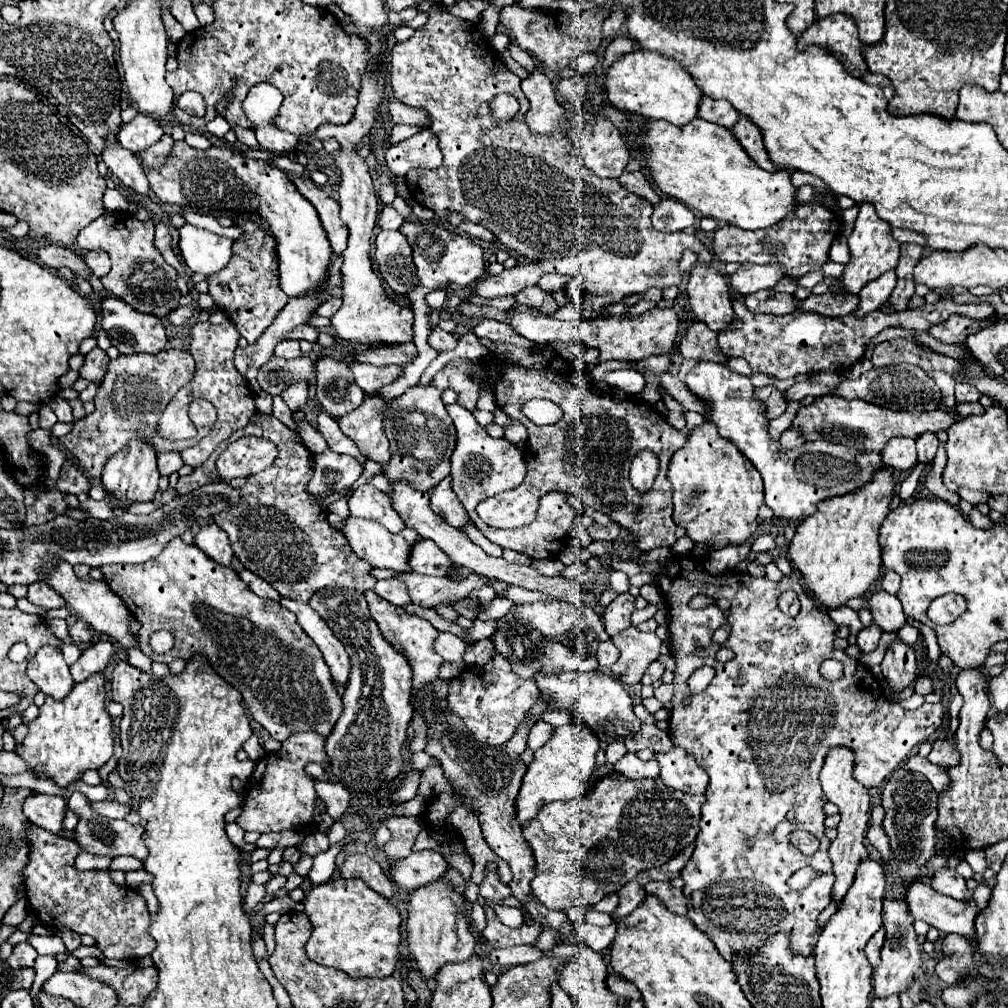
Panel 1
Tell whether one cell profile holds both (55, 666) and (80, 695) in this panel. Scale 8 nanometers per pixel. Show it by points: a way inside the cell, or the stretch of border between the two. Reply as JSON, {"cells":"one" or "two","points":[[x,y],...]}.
{"cells":"two","points":[[46,696],[52,697],[52,699],[55,700],[62,700],[64,699],[64,697],[67,697],[70,694],[70,691],[74,688],[75,684]]}

